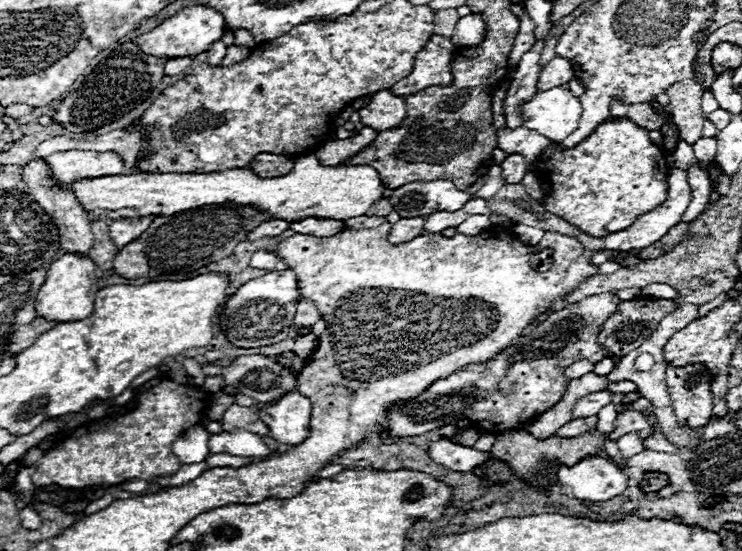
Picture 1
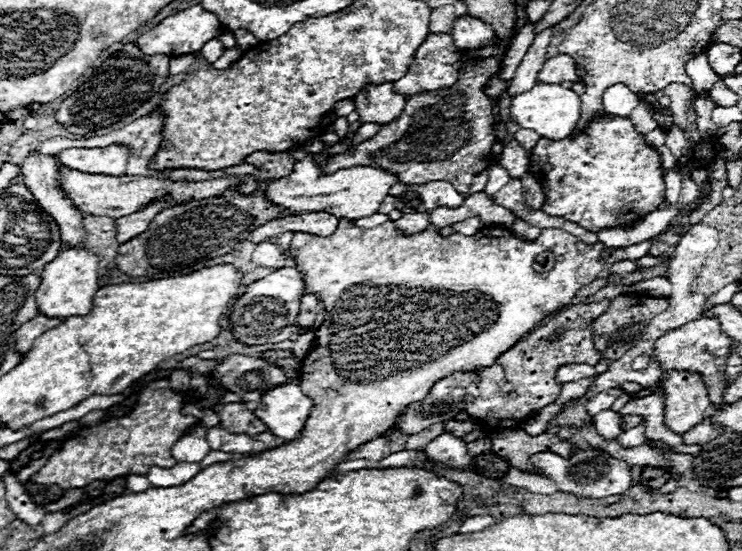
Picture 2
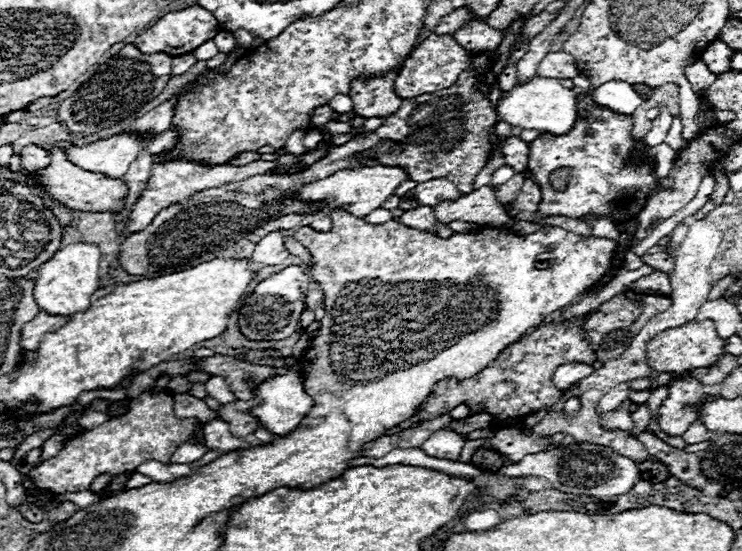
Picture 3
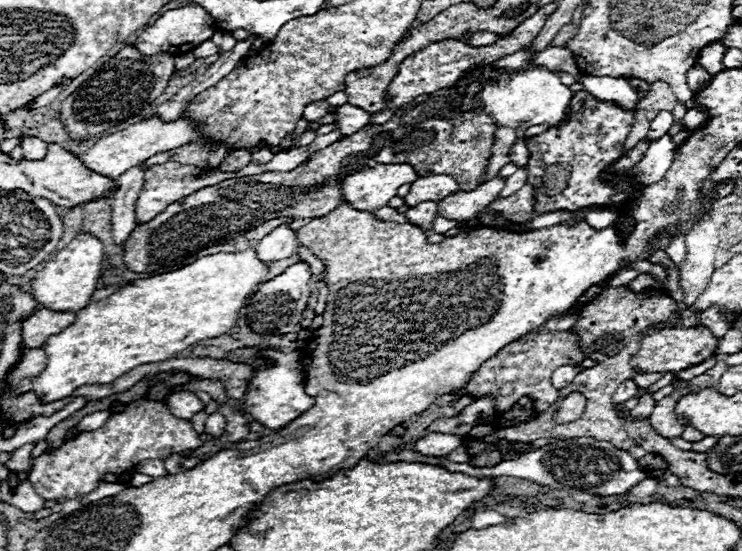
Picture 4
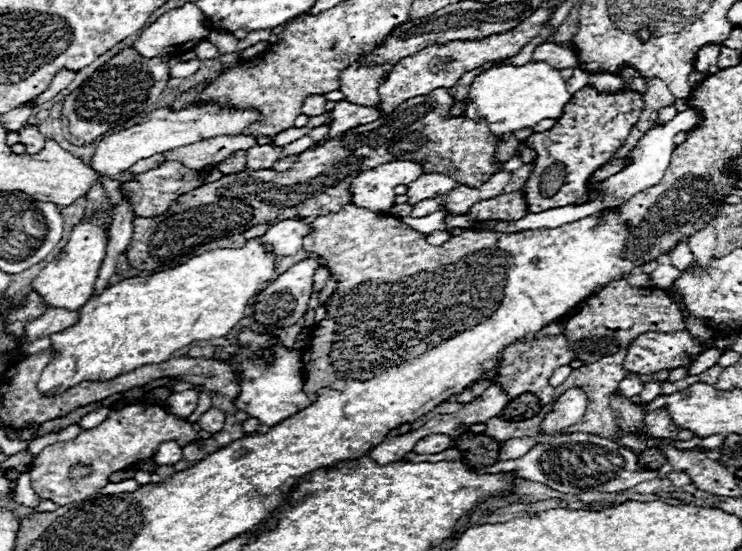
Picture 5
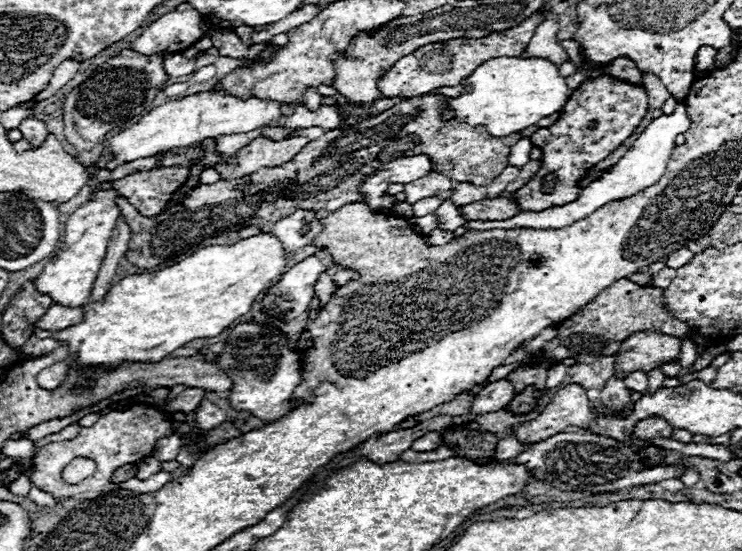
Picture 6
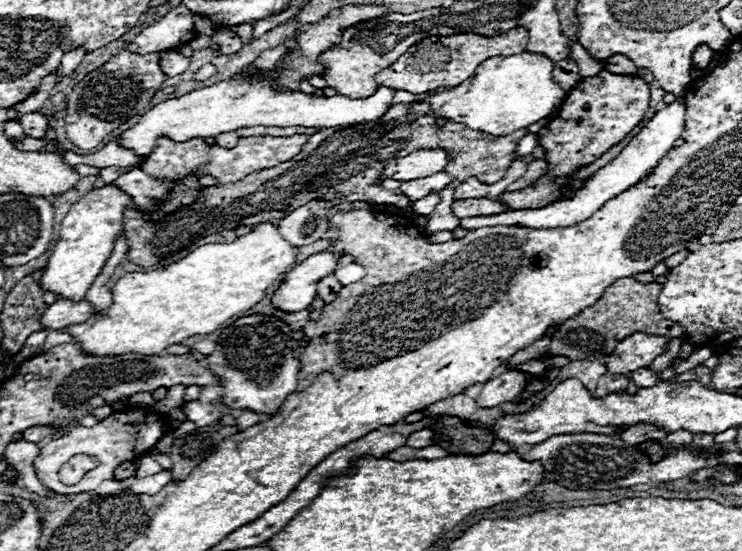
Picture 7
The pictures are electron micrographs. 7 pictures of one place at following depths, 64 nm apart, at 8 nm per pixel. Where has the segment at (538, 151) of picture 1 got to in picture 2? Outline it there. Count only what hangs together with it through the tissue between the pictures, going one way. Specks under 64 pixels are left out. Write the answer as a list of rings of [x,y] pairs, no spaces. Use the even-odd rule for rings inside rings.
[[[520,129],[512,134],[512,138],[514,138],[514,140],[516,140],[516,142],[518,142],[518,144],[520,144],[520,146],[522,146],[522,148],[528,152],[528,154],[532,154],[534,146],[538,144],[536,140],[540,138],[540,135],[534,130]]]

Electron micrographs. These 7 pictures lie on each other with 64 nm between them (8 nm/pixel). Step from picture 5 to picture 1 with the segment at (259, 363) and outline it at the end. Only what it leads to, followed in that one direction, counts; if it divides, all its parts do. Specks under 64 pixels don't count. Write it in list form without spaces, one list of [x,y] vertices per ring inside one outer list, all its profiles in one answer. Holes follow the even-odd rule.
[[[290,392],[276,404],[262,408],[260,416],[276,442],[298,446],[310,434],[310,412],[312,402],[300,392]]]

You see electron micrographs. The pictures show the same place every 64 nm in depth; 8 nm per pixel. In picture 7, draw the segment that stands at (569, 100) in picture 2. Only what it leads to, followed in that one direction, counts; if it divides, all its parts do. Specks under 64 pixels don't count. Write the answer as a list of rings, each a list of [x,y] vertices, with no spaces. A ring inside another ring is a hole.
[[[522,52],[516,56],[492,56],[476,68],[474,76],[450,92],[424,96],[424,100],[412,102],[408,120],[434,114],[438,118],[462,122],[472,130],[482,130],[492,136],[508,136],[552,114],[568,96],[568,90],[554,82],[552,70],[554,62],[542,54]]]

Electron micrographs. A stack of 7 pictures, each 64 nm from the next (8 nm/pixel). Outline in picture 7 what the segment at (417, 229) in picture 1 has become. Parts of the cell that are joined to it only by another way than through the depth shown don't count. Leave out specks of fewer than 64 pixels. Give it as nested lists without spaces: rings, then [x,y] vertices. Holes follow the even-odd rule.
[[[430,194],[430,196],[424,196],[422,200],[416,200],[412,210],[418,214],[418,216],[428,216],[432,214],[432,210],[438,206],[440,202],[440,196],[438,194]]]

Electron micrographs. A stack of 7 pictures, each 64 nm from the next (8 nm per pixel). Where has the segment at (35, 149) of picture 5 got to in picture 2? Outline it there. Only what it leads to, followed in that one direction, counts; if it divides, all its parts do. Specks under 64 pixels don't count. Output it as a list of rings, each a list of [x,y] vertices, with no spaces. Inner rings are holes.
[[[30,154],[26,160],[24,160],[24,164],[20,166],[20,174],[24,176],[22,178],[22,184],[32,192],[32,196],[38,200],[38,204],[56,220],[56,224],[60,226],[60,238],[62,238],[62,242],[66,244],[66,246],[84,246],[84,240],[86,240],[86,230],[84,230],[84,214],[72,204],[72,200],[66,196],[66,192],[64,192],[64,188],[60,186],[60,182],[58,182],[58,174],[56,174],[56,162],[54,162],[54,158],[52,156],[44,156],[44,154]]]

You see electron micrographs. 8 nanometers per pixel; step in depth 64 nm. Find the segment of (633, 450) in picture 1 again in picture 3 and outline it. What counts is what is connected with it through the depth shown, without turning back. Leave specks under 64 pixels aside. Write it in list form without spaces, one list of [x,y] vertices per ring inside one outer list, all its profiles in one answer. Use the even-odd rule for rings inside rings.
[[[640,406],[636,412],[632,412],[632,420],[634,420],[634,428],[630,430],[630,436],[638,436],[640,432],[646,430],[648,422],[650,422],[650,412],[646,406]]]

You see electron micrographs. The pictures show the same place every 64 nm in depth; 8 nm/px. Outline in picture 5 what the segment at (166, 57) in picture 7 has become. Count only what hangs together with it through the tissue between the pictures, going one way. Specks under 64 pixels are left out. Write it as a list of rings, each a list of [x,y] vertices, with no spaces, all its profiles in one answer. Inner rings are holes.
[[[178,58],[170,60],[170,76],[172,78],[188,78],[202,66],[202,60],[190,60],[190,62],[178,62]]]

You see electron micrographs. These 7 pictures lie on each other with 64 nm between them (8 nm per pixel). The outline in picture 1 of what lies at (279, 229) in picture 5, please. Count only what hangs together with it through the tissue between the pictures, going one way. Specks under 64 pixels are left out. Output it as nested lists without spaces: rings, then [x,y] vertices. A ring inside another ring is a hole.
[[[258,250],[258,252],[254,252],[254,256],[250,260],[250,268],[276,272],[276,270],[282,270],[282,268],[288,268],[288,266],[276,254],[272,254],[268,250]]]

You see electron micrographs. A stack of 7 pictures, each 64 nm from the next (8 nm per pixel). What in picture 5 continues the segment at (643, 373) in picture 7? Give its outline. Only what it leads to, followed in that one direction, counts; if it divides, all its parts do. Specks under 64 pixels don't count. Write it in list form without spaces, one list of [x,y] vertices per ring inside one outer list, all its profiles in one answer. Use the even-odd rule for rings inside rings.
[[[630,374],[626,376],[622,382],[620,382],[620,394],[626,396],[626,398],[632,398],[632,396],[638,396],[642,392],[642,382],[636,374]]]

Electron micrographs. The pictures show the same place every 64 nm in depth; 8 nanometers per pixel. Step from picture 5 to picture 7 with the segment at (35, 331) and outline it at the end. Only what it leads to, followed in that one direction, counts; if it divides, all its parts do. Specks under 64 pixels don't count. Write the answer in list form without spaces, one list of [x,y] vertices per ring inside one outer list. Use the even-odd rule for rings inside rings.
[[[56,300],[42,316],[42,326],[60,330],[78,322],[84,322],[94,312],[94,306],[88,300],[70,302],[70,300]]]

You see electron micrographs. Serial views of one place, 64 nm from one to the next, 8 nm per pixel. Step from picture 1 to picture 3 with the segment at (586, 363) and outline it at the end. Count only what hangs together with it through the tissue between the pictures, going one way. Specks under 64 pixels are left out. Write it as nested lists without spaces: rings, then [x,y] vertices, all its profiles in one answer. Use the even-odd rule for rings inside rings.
[[[562,364],[556,368],[552,382],[558,390],[564,390],[570,384],[576,384],[580,378],[590,376],[592,372],[594,372],[594,366],[590,364]]]

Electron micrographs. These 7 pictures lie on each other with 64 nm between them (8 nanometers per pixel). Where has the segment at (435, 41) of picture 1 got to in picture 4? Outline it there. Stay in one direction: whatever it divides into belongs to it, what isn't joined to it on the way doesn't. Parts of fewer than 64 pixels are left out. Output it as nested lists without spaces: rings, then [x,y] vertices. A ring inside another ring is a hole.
[[[556,2],[546,4],[546,6],[540,8],[534,16],[526,18],[512,34],[500,38],[500,40],[498,40],[496,44],[492,44],[492,46],[472,48],[472,46],[468,46],[468,44],[464,44],[464,42],[460,42],[460,40],[446,38],[446,40],[432,42],[432,44],[424,46],[424,50],[414,52],[412,56],[408,56],[406,60],[402,60],[396,78],[394,78],[392,84],[388,86],[388,92],[390,92],[390,98],[392,98],[392,100],[390,100],[390,108],[386,108],[386,110],[374,114],[374,116],[370,118],[370,124],[382,124],[382,122],[386,122],[386,120],[394,114],[394,110],[396,110],[398,106],[408,104],[410,100],[414,100],[414,98],[420,96],[420,94],[430,94],[430,92],[436,92],[436,90],[440,90],[440,88],[452,88],[452,86],[460,80],[462,72],[474,70],[474,68],[478,68],[478,66],[492,64],[492,62],[496,62],[498,58],[510,56],[510,54],[514,54],[514,52],[518,52],[518,50],[530,46],[530,42],[538,36],[538,32],[540,32],[542,26],[546,24],[548,16],[554,12],[554,8],[558,8]]]

